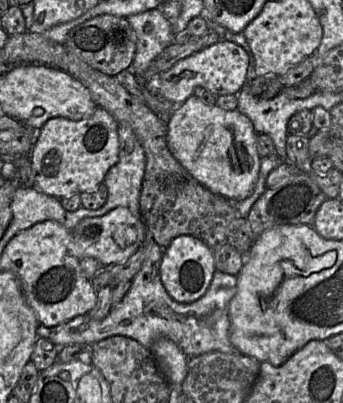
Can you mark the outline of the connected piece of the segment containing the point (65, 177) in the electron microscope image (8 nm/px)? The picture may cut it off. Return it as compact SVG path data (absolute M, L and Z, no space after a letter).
M104 108L81 120L65 117L49 119L36 131L30 152L36 188L46 195L62 199L95 189L103 183L106 173L118 161L118 122Z

